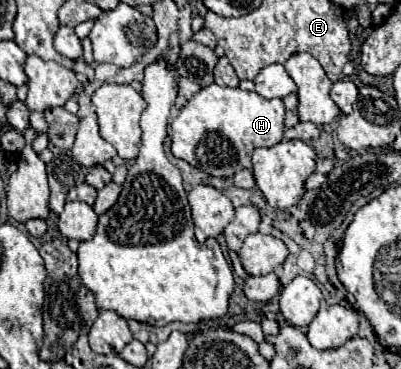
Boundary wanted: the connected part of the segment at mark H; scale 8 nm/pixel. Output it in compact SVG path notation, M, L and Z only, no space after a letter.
M209 84L201 88L171 120L171 152L175 158L205 170L211 176L231 178L243 168L251 168L251 152L259 146L275 146L283 138L285 108L279 98L267 100L257 92L243 92Z

